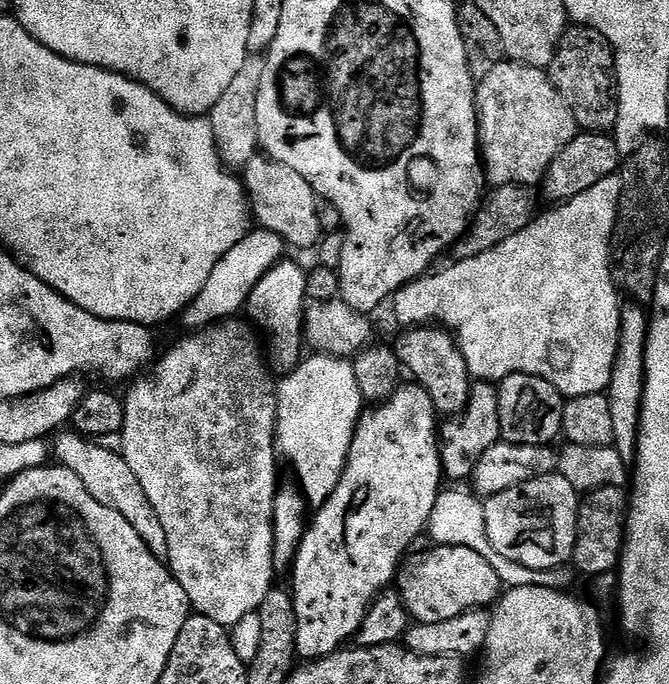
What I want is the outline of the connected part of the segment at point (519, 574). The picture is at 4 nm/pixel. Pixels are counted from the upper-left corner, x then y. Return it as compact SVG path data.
M460 490L441 491L436 499L434 510L431 511L431 518L428 520L428 536L433 539L435 545L456 545L466 546L467 549L474 549L482 557L490 562L498 574L498 578L503 587L522 588L524 586L536 586L548 590L566 590L576 578L575 571L569 565L560 565L556 568L549 568L546 571L536 571L532 567L522 566L520 563L511 562L510 558L505 558L498 554L489 542L486 534L485 512L481 499L471 491L462 492Z

